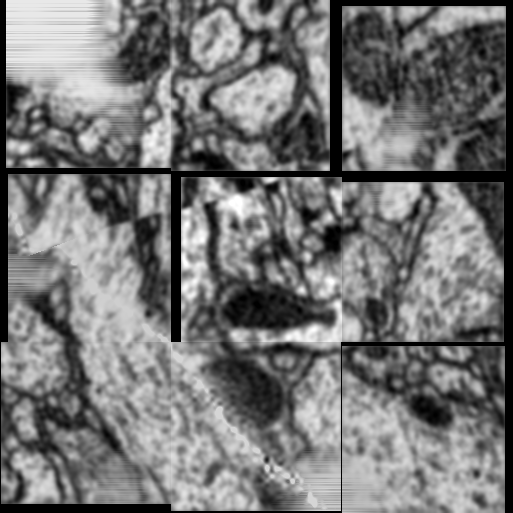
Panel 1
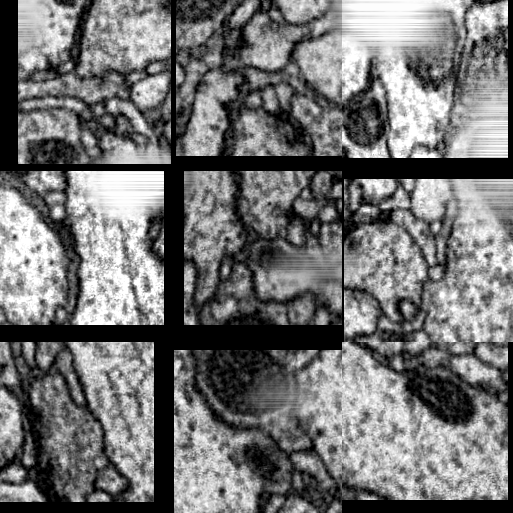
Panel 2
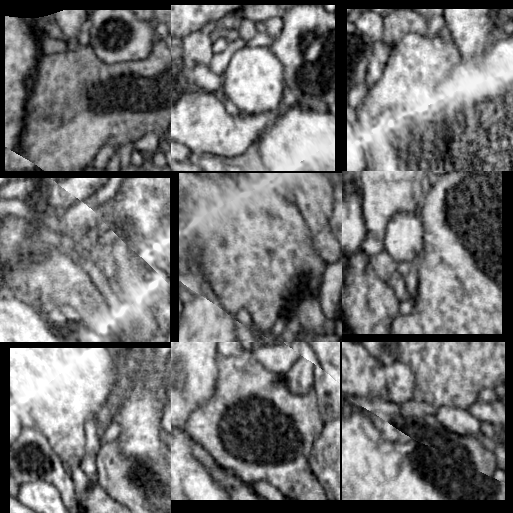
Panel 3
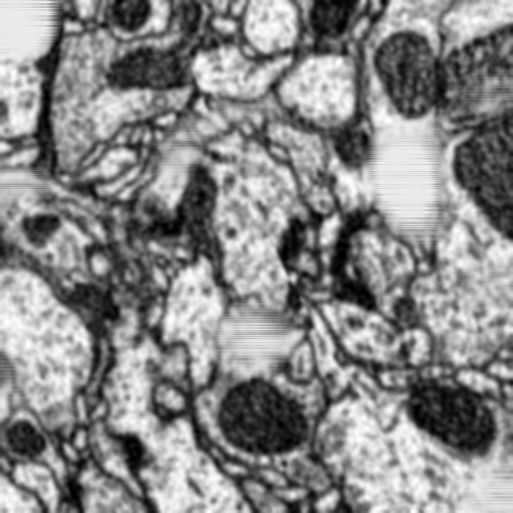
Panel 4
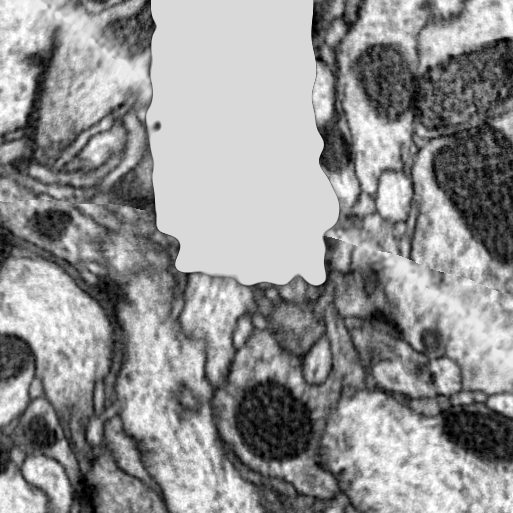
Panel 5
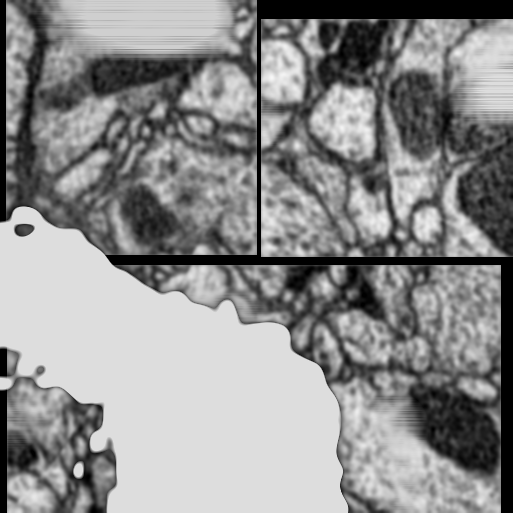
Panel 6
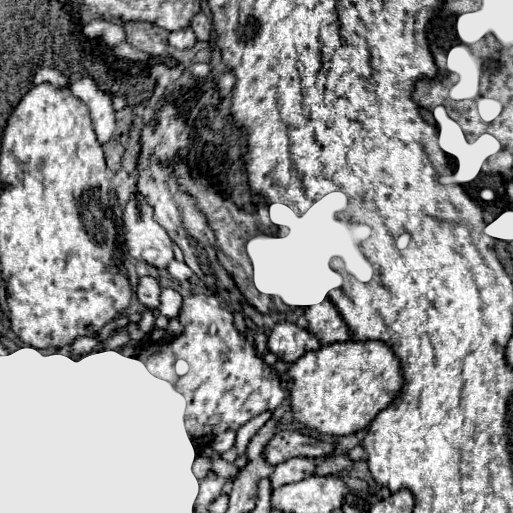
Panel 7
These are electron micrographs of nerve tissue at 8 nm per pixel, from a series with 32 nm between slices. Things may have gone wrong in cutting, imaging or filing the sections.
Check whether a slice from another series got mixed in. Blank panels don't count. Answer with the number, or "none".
7

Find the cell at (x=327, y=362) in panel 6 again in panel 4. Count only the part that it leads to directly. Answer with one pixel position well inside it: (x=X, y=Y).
(x=330, y=368)

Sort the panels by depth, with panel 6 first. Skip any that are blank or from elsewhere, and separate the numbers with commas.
6, 3, 4, 5, 2, 1

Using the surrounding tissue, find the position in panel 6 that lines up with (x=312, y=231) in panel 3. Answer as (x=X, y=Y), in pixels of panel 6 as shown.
(x=332, y=217)

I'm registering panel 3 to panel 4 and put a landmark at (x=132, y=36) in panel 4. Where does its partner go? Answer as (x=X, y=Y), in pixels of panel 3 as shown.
(x=116, y=59)

